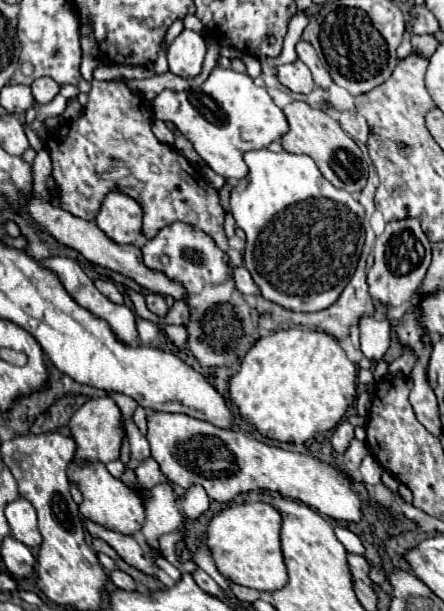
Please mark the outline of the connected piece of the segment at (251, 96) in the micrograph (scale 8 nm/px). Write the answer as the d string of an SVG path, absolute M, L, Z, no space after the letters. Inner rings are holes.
M215 67L209 79L187 91L161 91L151 101L153 115L163 121L173 121L177 129L193 143L199 157L225 179L243 179L249 173L243 153L269 147L289 131L285 113L273 103L265 87L255 85L247 73Z

